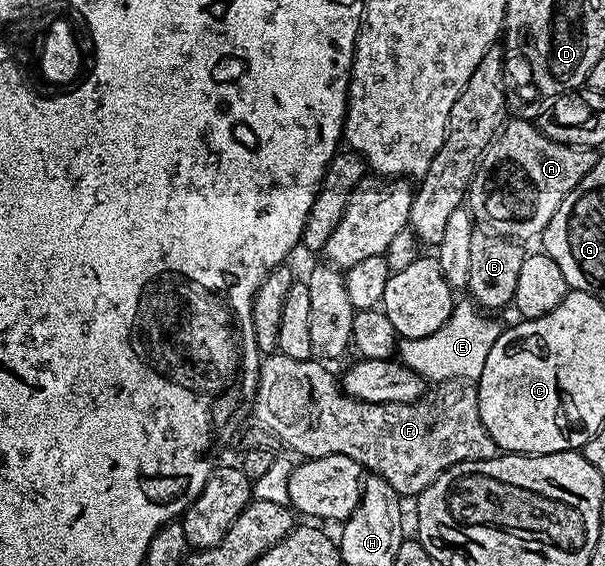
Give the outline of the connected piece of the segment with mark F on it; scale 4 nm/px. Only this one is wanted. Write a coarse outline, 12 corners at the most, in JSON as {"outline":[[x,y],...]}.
{"outline":[[268,354],[254,422],[418,497],[495,458],[474,386],[362,403],[314,357]]}

